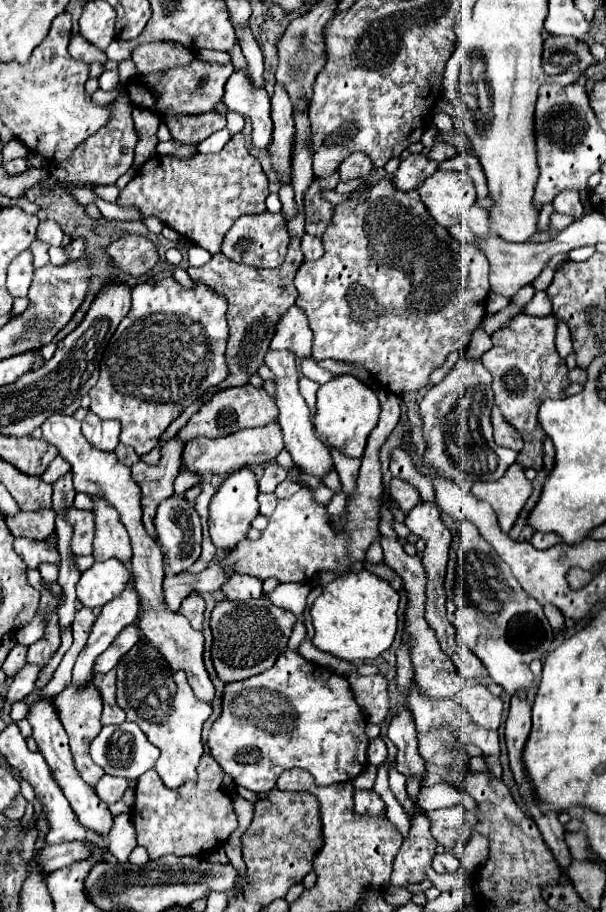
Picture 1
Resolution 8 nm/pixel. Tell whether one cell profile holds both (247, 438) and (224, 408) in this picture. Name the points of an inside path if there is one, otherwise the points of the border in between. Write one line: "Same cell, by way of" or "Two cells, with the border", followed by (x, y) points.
Two cells, with the border (183, 444), (200, 437), (207, 437), (208, 439), (226, 437), (226, 435), (237, 433), (240, 429), (264, 427), (264, 425), (277, 421)

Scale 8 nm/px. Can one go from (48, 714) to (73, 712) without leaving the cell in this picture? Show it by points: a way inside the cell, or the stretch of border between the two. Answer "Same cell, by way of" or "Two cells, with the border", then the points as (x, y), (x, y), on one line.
Two cells, with the border (56, 697), (56, 706), (59, 708), (62, 723), (69, 737), (70, 751), (72, 752), (76, 771), (88, 785), (95, 787)

